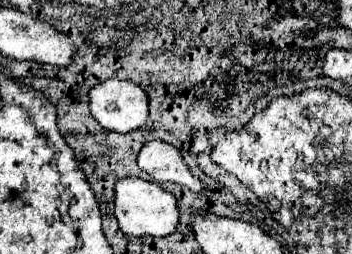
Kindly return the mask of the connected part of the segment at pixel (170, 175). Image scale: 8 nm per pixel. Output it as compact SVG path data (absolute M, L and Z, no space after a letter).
M161 140L147 142L139 154L137 164L143 172L147 172L155 182L175 182L181 186L187 186L193 192L201 192L203 184L199 178L195 178L189 168L185 166L181 152Z

